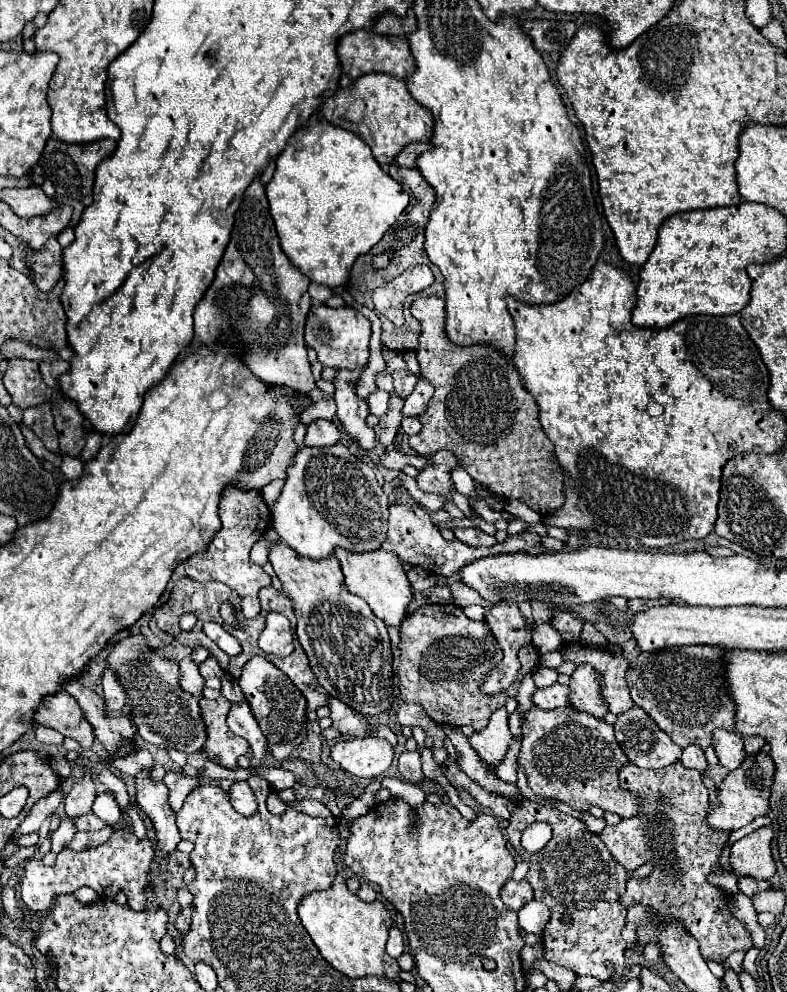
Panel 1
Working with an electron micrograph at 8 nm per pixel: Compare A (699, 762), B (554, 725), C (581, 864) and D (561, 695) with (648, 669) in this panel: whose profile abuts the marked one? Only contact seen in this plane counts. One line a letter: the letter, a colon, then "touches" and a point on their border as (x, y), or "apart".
A: touches (695, 743)
B: apart
C: apart
D: apart

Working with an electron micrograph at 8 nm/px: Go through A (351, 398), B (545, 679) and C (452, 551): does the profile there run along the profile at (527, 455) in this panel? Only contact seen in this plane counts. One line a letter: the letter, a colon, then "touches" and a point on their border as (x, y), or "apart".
A: apart
B: apart
C: apart

